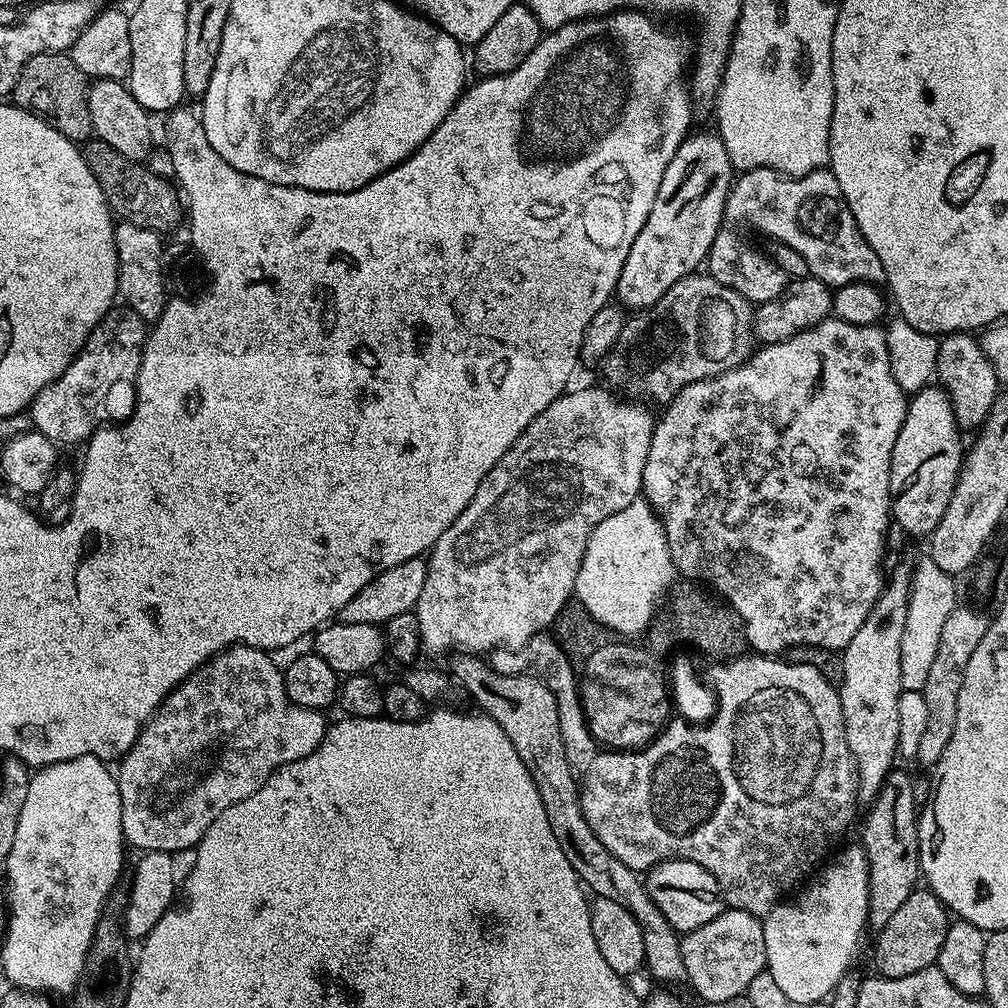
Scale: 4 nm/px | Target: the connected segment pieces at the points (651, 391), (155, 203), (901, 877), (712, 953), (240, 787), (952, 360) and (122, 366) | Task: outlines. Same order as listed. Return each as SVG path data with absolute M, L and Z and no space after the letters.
M693 274L674 282L654 306L625 319L622 334L618 334L616 347L602 362L602 369L617 393L667 406L690 382L737 368L753 351L752 301L722 286L713 276Z
M95 138L83 141L82 151L86 166L90 166L98 186L102 186L108 207L123 223L146 226L161 234L167 234L179 220L181 223L182 196L172 180L163 180L143 163L118 154L114 146Z
M893 770L888 773L886 782L880 788L875 800L871 801L868 818L864 822L864 841L862 847L868 856L868 915L873 929L879 930L890 922L890 918L910 894L916 891L922 880L920 870L920 822L918 805L915 802L913 777Z
M728 908L718 918L706 922L706 926L698 926L698 930L683 933L680 941L682 962L686 966L687 983L692 983L692 988L705 1000L705 1005L727 1000L739 1000L747 993L748 987L760 972L768 967L766 962L766 938L761 917L752 916L746 910Z
M234 644L231 648L220 652L217 656L207 660L201 668L189 674L183 682L169 692L164 703L157 708L156 713L148 719L144 729L138 734L132 749L122 757L118 767L118 783L120 785L120 797L122 798L122 830L125 841L136 848L140 848L141 853L154 851L178 854L187 850L195 849L201 838L206 834L208 827L222 814L222 810L230 810L234 802L242 802L242 798L250 798L269 780L283 764L298 762L298 758L306 758L316 747L324 741L324 733L328 731L329 721L324 721L325 713L315 708L303 708L293 704L292 699L286 694L284 689L284 673L281 665L276 665L271 660L269 653L262 648L246 646L245 644Z
M949 332L940 340L935 379L948 393L954 406L954 418L961 430L979 429L1002 392L994 366L990 366L990 358L982 350L979 339L966 332Z
M127 306L113 307L112 311L104 315L102 322L98 322L98 326L94 326L90 338L86 338L86 342L80 353L74 358L74 362L70 362L70 366L66 366L66 370L60 377L54 382L50 382L50 386L43 388L33 398L30 405L32 428L41 432L46 438L50 438L57 446L83 445L87 442L97 428L101 427L100 407L103 406L104 399L111 394L112 387L119 380L126 379L127 376L129 379L140 368L140 355L144 352L145 339L146 321L138 314L134 314L134 310L130 310Z

